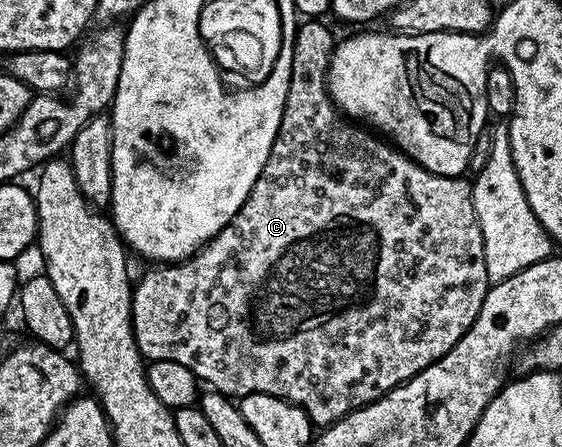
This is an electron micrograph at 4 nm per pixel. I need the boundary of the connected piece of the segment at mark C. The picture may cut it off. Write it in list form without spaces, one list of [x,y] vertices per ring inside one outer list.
[[[308,18],[296,29],[290,86],[286,90],[282,122],[278,126],[274,146],[270,146],[270,158],[266,158],[266,166],[262,166],[258,182],[254,182],[238,214],[190,259],[149,267],[152,269],[140,281],[135,281],[132,290],[132,329],[140,355],[145,361],[179,362],[196,375],[197,381],[205,385],[208,383],[209,389],[223,392],[229,398],[270,394],[288,400],[297,404],[316,426],[335,424],[355,408],[365,408],[379,396],[385,396],[398,385],[405,384],[411,376],[426,370],[426,366],[441,360],[460,341],[462,334],[470,330],[474,318],[478,318],[478,310],[482,310],[482,302],[490,287],[482,226],[472,201],[473,185],[458,176],[439,176],[427,172],[399,148],[385,142],[367,127],[353,122],[337,108],[332,95],[328,93],[328,67],[332,61],[334,39],[324,23],[320,18]]]

